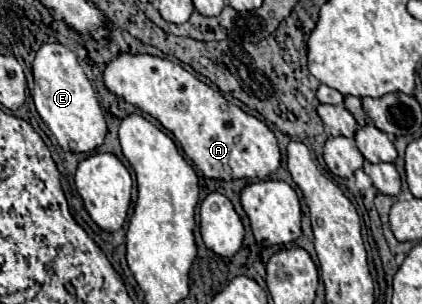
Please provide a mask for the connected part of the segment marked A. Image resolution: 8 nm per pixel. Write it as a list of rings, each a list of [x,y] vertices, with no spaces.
[[[121,54],[105,68],[103,78],[113,94],[139,106],[173,132],[185,156],[205,178],[265,180],[279,170],[281,152],[269,126],[235,104],[227,104],[219,90],[203,84],[183,66],[147,54]]]

